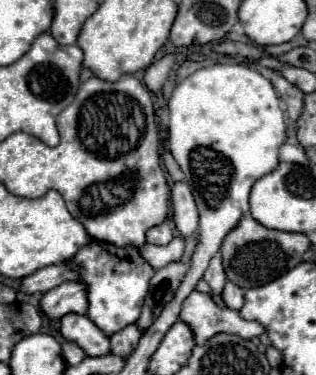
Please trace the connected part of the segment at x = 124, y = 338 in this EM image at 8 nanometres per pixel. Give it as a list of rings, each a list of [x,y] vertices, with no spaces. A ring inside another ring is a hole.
[[[132,323],[122,331],[110,335],[110,351],[122,357],[128,357],[136,349],[140,337],[142,337],[142,329],[136,323]]]

